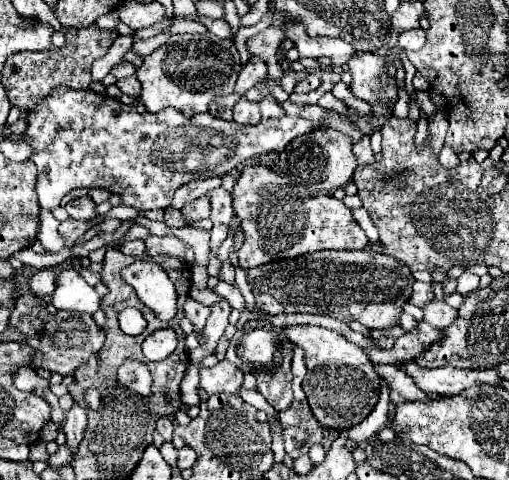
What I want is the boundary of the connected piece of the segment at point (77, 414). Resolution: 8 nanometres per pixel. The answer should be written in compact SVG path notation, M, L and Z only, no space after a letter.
M74 405L68 411L66 417L66 425L62 427L62 431L66 431L66 445L70 449L72 455L76 455L80 441L84 439L84 427L86 427L86 411L78 405Z

